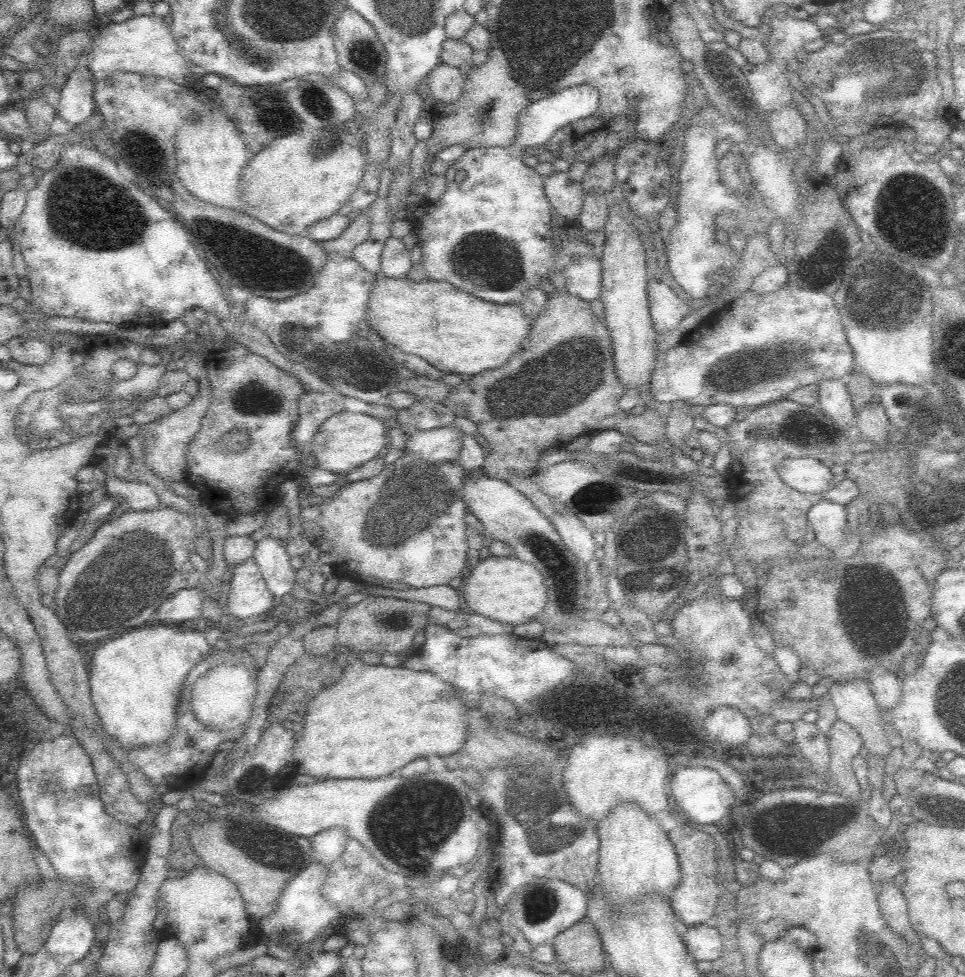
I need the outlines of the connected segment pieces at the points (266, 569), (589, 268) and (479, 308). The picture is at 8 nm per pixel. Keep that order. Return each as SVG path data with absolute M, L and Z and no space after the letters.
M266 536L256 542L256 550L252 556L262 572L262 580L266 582L268 592L276 600L290 594L298 582L298 578L290 566L292 558L286 554L284 548L286 546L282 544L280 538Z
M576 256L568 258L560 272L566 280L566 288L572 296L592 302L602 294L602 258Z
M386 278L384 282L376 280L370 300L368 300L368 324L390 344L390 348L400 354L416 354L432 364L438 372L444 374L470 374L488 372L506 364L530 336L534 318L524 314L520 304L492 304L488 300L470 296L450 282L422 280L412 282L408 278Z

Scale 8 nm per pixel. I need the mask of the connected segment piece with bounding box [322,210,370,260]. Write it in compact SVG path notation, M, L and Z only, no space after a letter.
M364 210L364 212L358 214L356 220L350 222L350 226L344 230L342 236L334 238L332 242L322 244L324 254L330 256L330 258L352 260L352 258L354 258L354 250L356 250L362 242L366 242L368 234L370 234L370 218L368 218L368 214L366 214L366 210Z

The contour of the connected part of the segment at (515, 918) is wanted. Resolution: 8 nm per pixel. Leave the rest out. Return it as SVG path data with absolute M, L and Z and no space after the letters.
M536 878L532 884L518 888L512 894L510 906L506 908L510 914L510 924L518 928L524 938L530 944L544 944L560 936L560 932L572 928L576 922L586 920L586 910L588 910L588 896L584 890L560 882L560 880L548 880L548 878Z

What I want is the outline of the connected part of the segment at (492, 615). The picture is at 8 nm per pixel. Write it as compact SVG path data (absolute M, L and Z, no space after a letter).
M488 540L488 546L494 556L482 560L476 568L472 568L472 574L470 578L466 578L468 582L462 590L470 612L512 626L522 626L532 620L540 620L548 604L548 588L544 574L540 574L534 564L514 558L514 550L508 544L500 540Z

